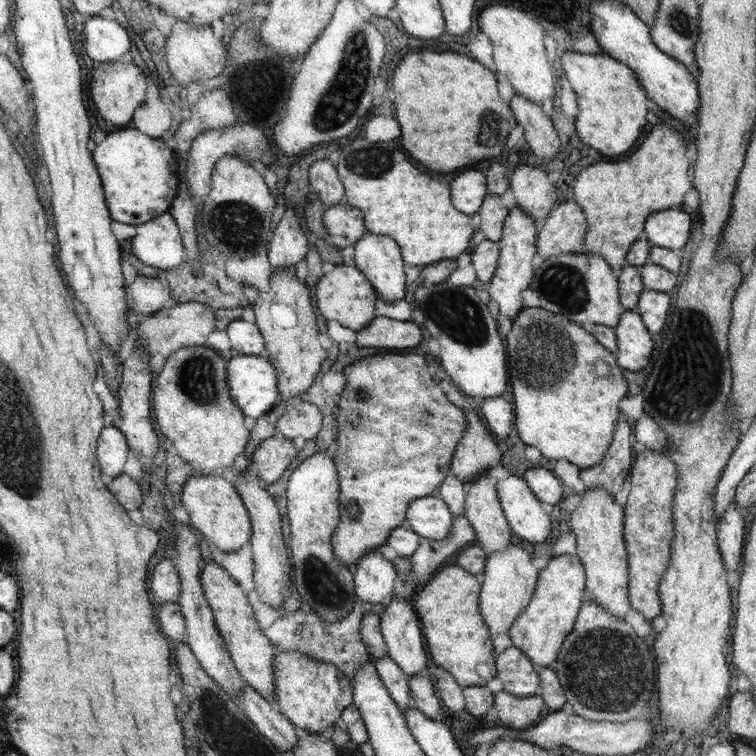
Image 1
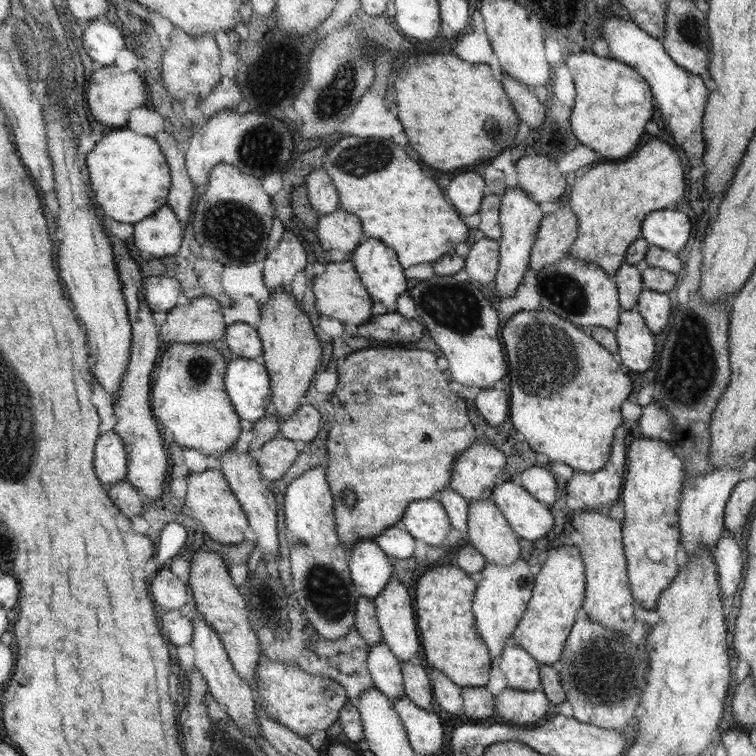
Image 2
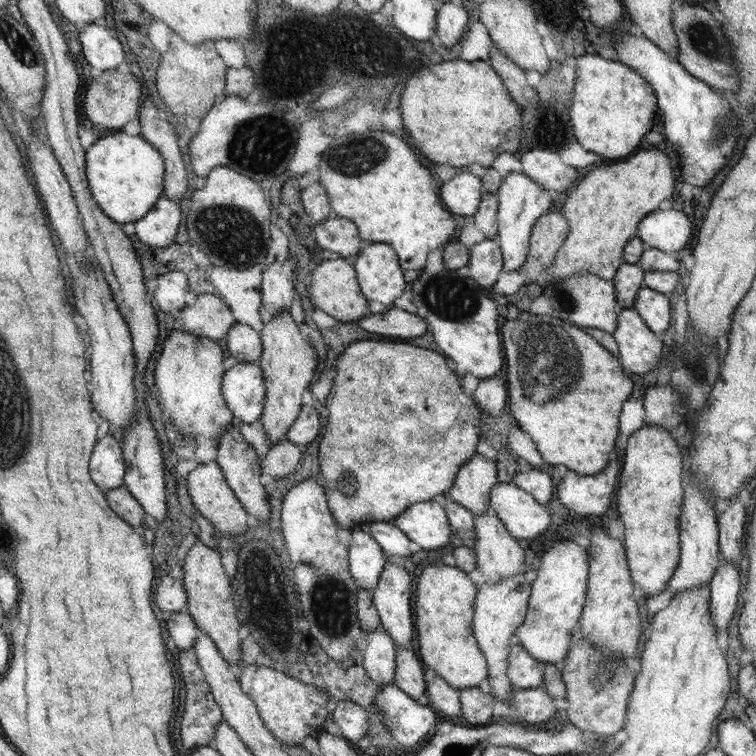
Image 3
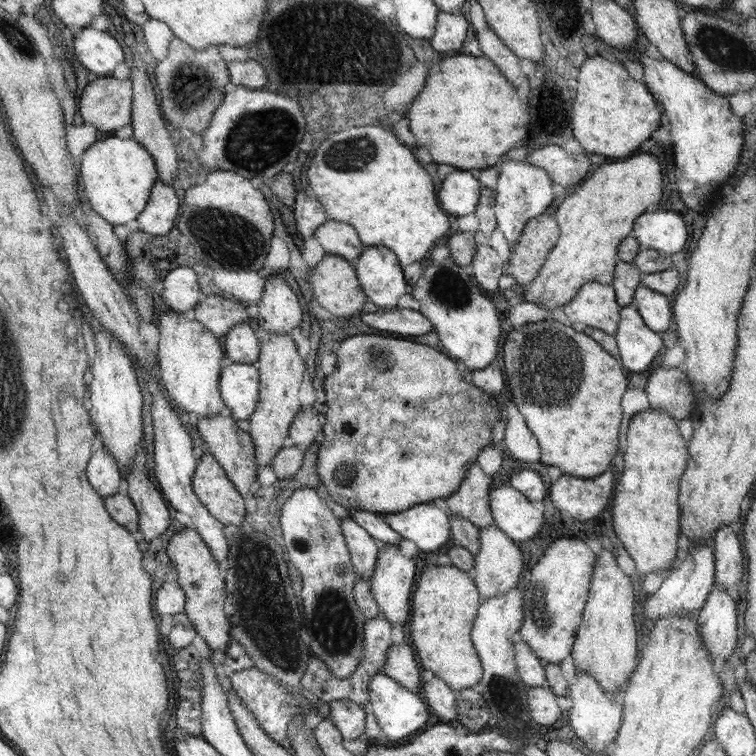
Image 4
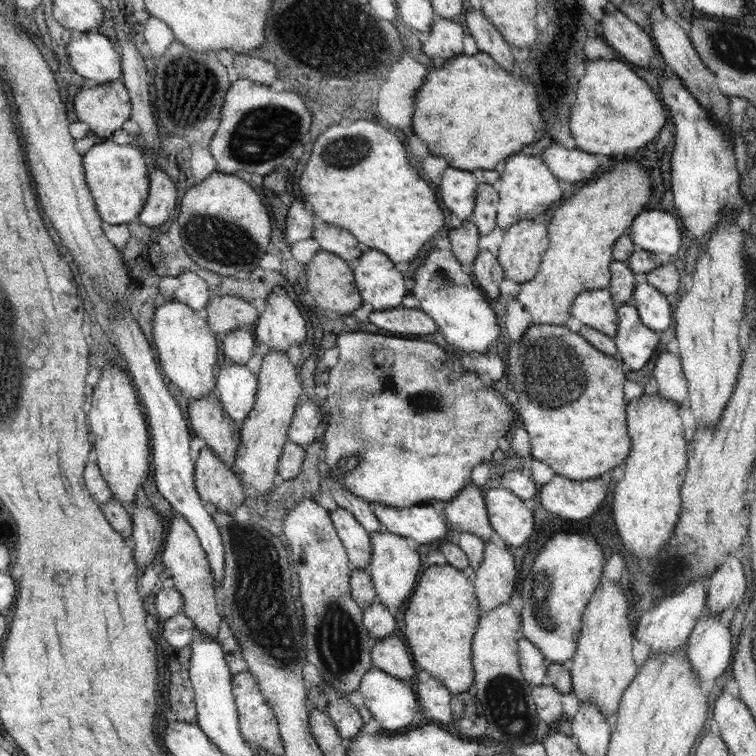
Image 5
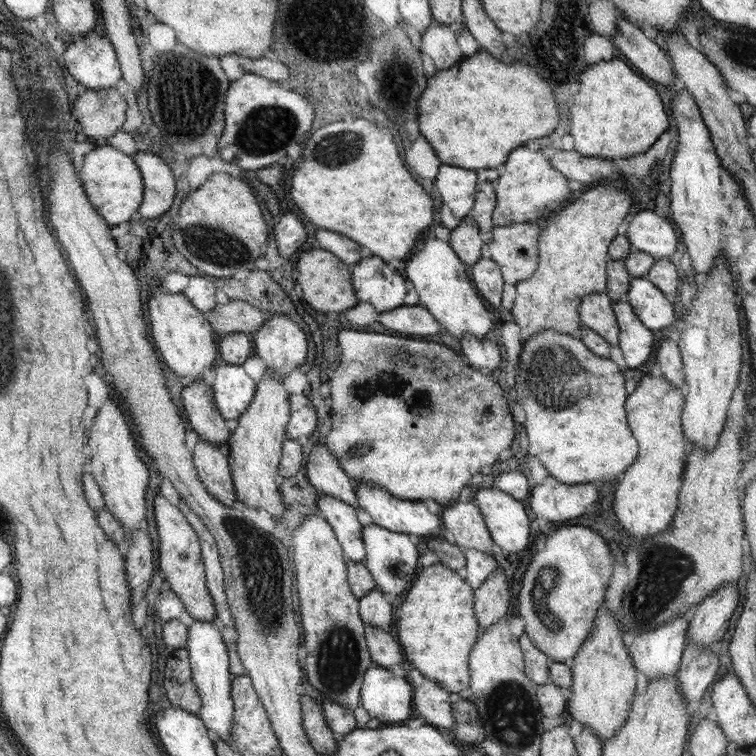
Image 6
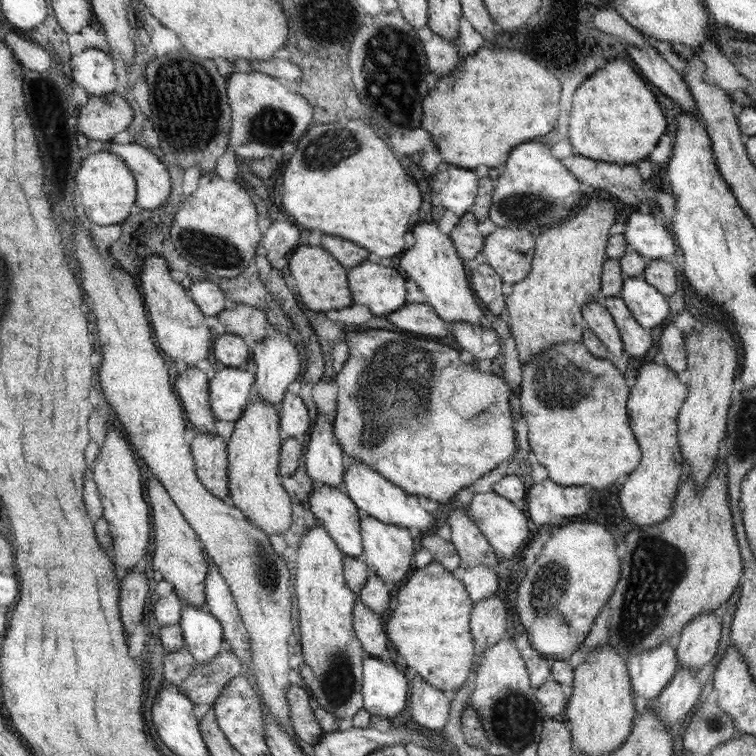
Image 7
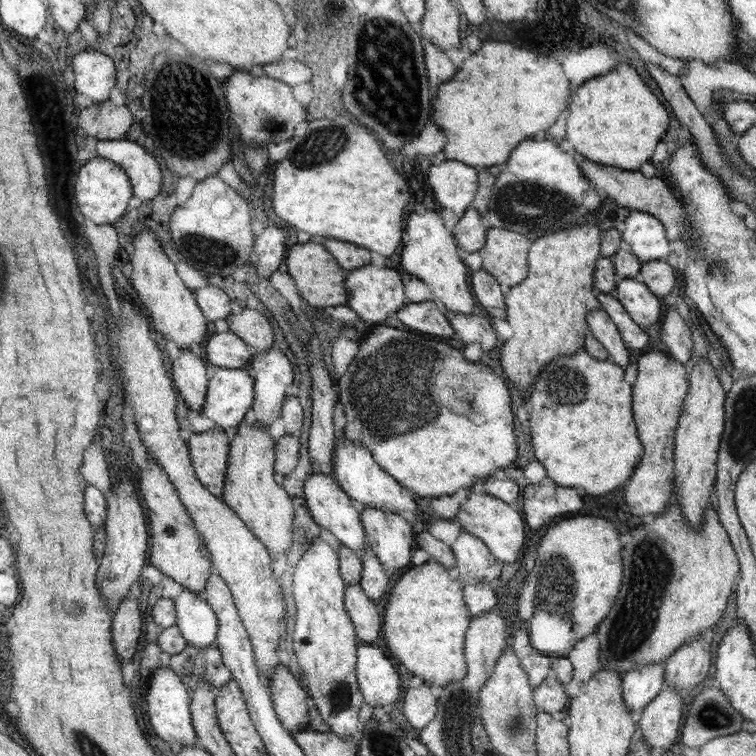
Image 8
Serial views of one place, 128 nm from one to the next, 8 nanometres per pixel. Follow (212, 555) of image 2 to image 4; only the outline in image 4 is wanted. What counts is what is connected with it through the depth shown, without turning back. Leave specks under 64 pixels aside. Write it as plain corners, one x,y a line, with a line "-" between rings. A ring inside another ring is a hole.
184,527
170,538
166,553
174,564
174,569
178,571
177,584
185,593
183,614
188,617
197,634
204,638
210,649
214,651
225,649
232,642
230,633
233,626
230,626
224,614
226,586
224,586
224,580
218,576
220,568
218,568
218,562
212,557
212,552
196,529

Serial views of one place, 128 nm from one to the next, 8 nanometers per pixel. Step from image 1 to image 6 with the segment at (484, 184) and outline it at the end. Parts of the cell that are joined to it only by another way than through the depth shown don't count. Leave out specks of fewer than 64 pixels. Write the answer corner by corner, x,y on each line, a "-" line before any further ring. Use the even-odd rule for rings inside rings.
442,164
434,178
441,203
450,208
457,219
467,217
475,202
477,172

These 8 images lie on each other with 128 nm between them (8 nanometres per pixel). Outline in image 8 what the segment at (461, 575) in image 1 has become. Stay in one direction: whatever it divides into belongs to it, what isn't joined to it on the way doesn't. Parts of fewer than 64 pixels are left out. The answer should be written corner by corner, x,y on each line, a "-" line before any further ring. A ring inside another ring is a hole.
419,530
417,536
419,549
426,550
431,561
423,566
406,570
392,586
390,596
386,598
386,644
392,650
392,654
398,658
400,664
404,664
414,676
420,676
424,684
430,686
444,686
465,678
468,672
468,665
464,658
464,634
468,630
468,624
472,620
472,613
469,607
466,608
462,592
464,585
450,578
448,570
456,565
455,555
451,546
438,540
429,531

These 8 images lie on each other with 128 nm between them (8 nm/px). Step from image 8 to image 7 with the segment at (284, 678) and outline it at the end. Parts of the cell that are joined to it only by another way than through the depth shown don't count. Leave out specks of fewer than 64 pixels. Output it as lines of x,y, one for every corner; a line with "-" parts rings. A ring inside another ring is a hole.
294,685
289,688
289,707
292,713
293,729
305,744
314,746
321,742
326,733
310,706
310,696
304,688

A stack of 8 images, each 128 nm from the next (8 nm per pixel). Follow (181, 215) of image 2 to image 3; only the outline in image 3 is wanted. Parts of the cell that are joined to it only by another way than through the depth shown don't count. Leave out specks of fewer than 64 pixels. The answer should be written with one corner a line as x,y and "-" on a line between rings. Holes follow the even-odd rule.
147,96
142,102
140,136
154,146
165,162
164,190
171,201
180,204
182,194
188,188
188,172
177,144
176,130
168,119
162,117
152,97

